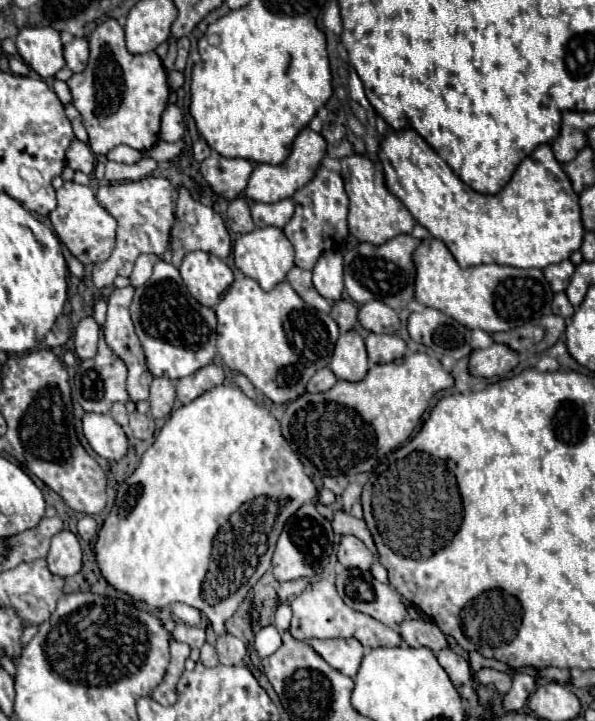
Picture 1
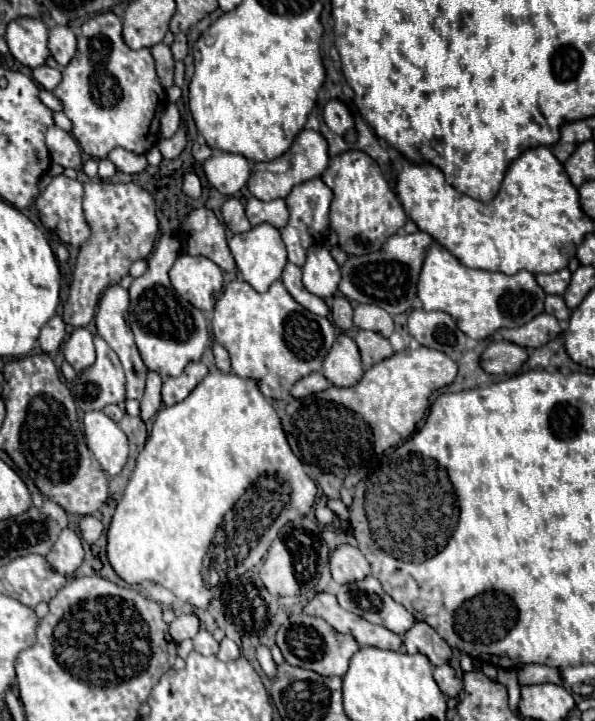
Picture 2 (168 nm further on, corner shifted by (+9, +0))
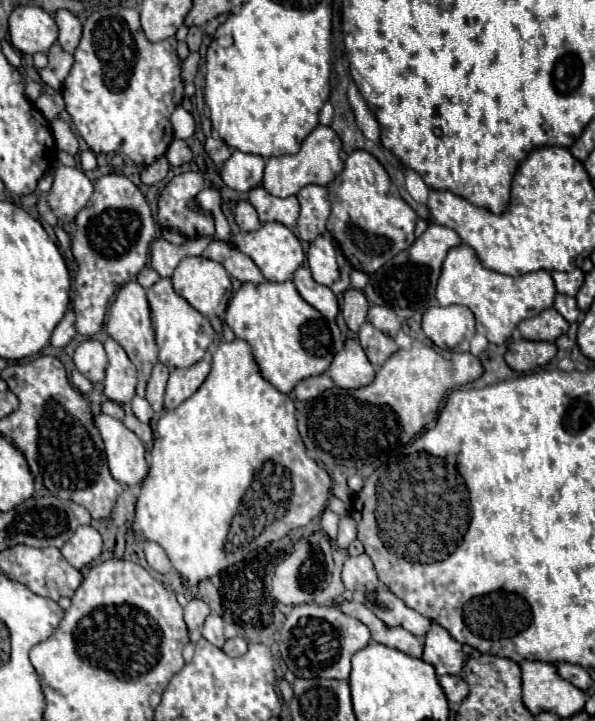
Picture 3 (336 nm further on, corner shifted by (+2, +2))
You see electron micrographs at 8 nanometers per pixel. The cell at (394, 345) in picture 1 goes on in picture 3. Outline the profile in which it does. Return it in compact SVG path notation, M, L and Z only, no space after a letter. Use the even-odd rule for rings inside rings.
M365 322L359 330L359 342L373 366L385 364L385 360L399 350L395 340L391 336L385 336L381 330L373 328L373 324Z

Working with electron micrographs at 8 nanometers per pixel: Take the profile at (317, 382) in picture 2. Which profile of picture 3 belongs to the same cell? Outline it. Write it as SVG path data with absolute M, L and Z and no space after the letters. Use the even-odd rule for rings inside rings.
M327 374L311 376L311 378L301 380L301 384L297 384L297 388L295 388L293 394L295 394L297 400L311 400L311 398L319 396L321 392L329 390L331 386L333 386L333 380Z

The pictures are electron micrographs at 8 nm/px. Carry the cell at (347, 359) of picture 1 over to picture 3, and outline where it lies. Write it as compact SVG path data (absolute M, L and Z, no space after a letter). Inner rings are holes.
M349 338L345 340L343 350L333 358L327 376L339 388L363 388L375 378L375 368L367 360L367 354L361 348L359 340Z

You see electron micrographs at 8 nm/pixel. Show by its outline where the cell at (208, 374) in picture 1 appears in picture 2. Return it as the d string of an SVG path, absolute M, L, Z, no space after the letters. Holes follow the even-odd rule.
M190 362L190 366L186 366L186 370L180 376L164 380L162 402L166 406L182 402L206 374L208 374L208 368L202 362Z

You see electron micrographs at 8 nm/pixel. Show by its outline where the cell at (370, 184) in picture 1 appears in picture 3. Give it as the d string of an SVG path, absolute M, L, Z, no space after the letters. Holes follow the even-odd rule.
M365 150L351 152L345 160L343 172L327 186L327 190L333 200L327 230L339 242L339 248L353 268L371 274L397 252L407 250L413 244L417 214L393 192L389 174L373 154Z

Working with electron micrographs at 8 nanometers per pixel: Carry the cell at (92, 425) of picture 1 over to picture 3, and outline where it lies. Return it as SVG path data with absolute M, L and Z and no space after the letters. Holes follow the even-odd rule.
M99 414L93 420L105 442L111 476L127 486L141 484L147 474L143 442L129 428L125 428L121 420L109 414Z

